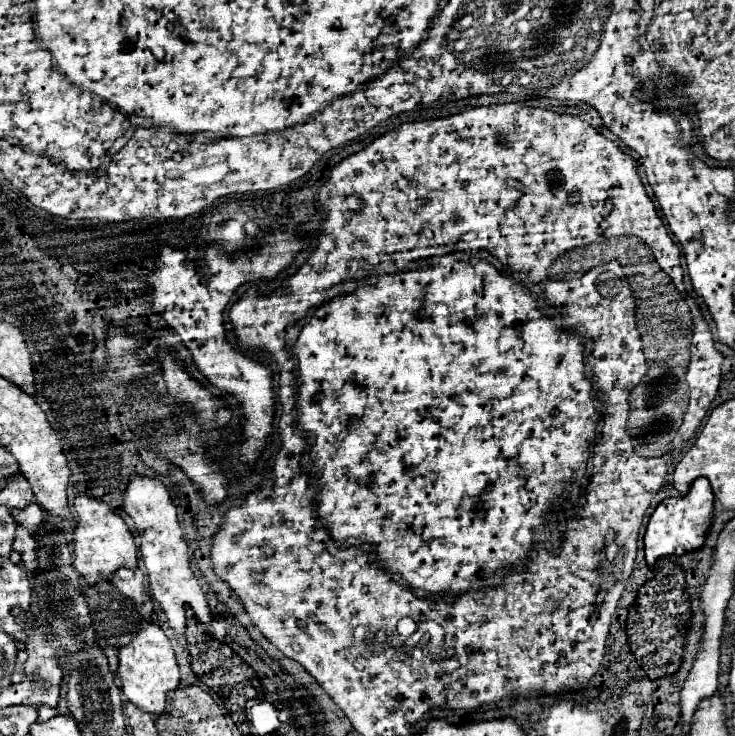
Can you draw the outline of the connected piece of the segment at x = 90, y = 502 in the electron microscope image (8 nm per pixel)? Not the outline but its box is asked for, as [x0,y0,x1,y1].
[74,494,138,584]

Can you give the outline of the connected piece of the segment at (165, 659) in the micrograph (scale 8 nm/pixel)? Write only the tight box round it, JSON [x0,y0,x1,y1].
[118,624,180,716]

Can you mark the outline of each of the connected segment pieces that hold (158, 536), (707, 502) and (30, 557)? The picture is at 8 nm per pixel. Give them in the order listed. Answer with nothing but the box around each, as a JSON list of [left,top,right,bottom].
[[122,474,212,632],[644,478,714,566],[12,526,36,570]]

